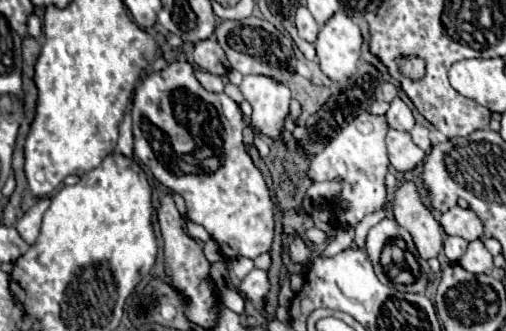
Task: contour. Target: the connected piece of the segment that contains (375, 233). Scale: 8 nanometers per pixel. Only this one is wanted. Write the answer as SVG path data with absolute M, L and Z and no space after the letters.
M383 219L383 221L379 221L375 227L369 229L369 235L367 235L367 255L369 255L369 259L371 259L373 267L375 267L375 273L377 273L379 281L385 283L385 285L391 285L391 281L383 273L383 267L379 263L379 255L381 255L383 245L389 239L395 239L399 235L401 233L399 233L399 225L397 225L395 219Z

